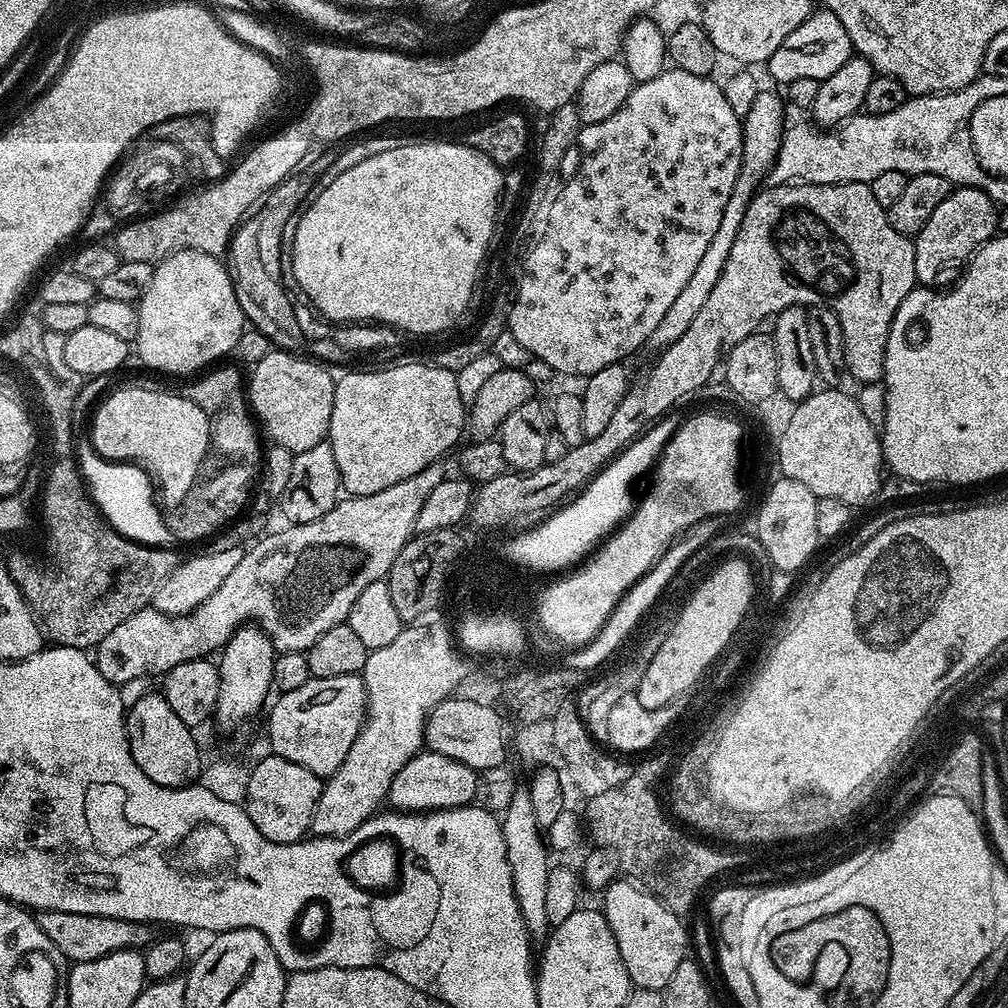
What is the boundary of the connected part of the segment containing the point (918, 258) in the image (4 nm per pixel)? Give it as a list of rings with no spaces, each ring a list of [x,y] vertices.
[[[953,187],[952,192],[930,214],[930,222],[914,237],[914,270],[921,285],[932,286],[937,282],[936,275],[951,260],[971,261],[976,251],[998,232],[998,205],[987,194],[977,188]]]

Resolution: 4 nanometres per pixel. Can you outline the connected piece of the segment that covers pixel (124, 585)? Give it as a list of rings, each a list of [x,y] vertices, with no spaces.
[[[68,458],[58,459],[60,461],[56,465],[52,464],[47,469],[39,501],[40,512],[44,515],[44,536],[48,539],[48,560],[52,565],[47,568],[20,556],[17,560],[7,561],[8,573],[42,621],[43,631],[53,645],[92,650],[102,642],[102,638],[106,638],[106,634],[110,634],[110,630],[114,630],[114,626],[118,626],[118,622],[126,622],[130,614],[151,605],[158,586],[162,586],[162,582],[166,582],[168,575],[175,570],[178,556],[172,553],[171,547],[148,547],[116,532],[89,495],[77,465],[71,459],[64,459]]]

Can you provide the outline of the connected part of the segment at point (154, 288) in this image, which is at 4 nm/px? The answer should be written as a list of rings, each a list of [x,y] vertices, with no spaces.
[[[193,248],[179,249],[156,264],[150,290],[146,290],[138,302],[136,313],[138,334],[134,341],[135,355],[136,352],[140,355],[140,360],[146,367],[157,368],[160,372],[199,373],[223,361],[220,359],[239,342],[240,335],[246,329],[244,311],[238,306],[232,276],[228,273],[225,261],[205,252],[196,252]]]

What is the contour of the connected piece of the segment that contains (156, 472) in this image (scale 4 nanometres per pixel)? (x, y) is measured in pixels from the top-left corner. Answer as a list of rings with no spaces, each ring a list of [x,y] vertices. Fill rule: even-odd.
[[[120,388],[101,402],[90,433],[93,447],[105,459],[141,466],[154,481],[159,499],[164,499],[163,507],[168,510],[177,508],[186,498],[208,453],[208,415],[185,396],[172,392]]]

